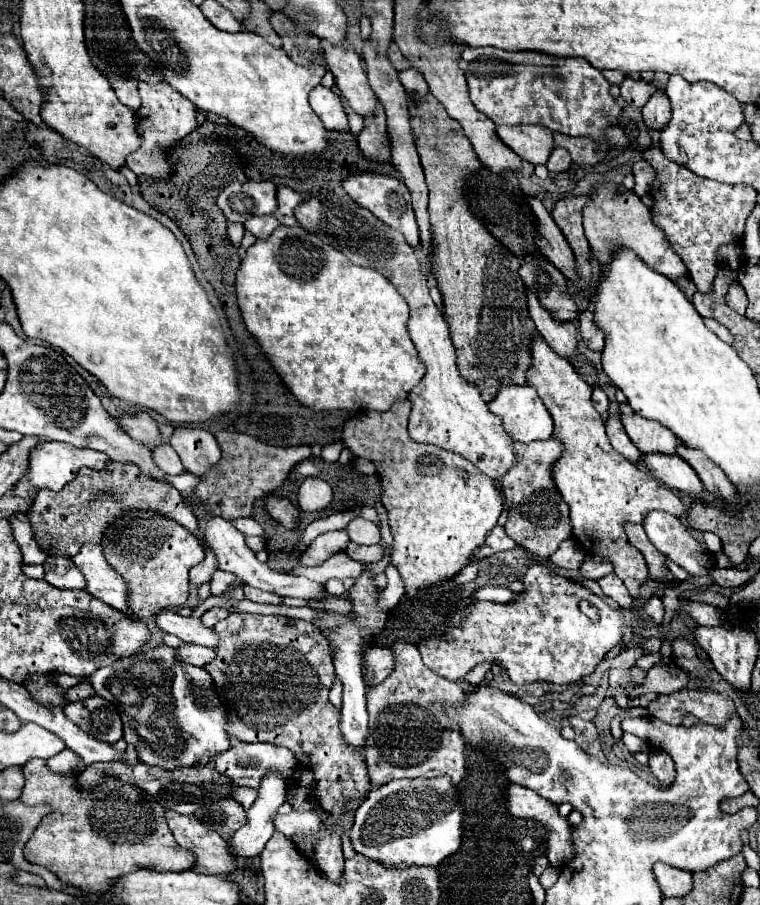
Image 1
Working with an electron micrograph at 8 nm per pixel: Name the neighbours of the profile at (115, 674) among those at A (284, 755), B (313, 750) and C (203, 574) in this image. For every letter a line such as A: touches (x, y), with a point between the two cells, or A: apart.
A: touches (224, 750)
B: touches (219, 700)
C: apart

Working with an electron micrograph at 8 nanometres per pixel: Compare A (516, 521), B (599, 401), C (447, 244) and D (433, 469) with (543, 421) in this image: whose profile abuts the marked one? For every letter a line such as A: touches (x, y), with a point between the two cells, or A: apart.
A: touches (533, 441)
B: apart
C: touches (503, 386)
D: apart

